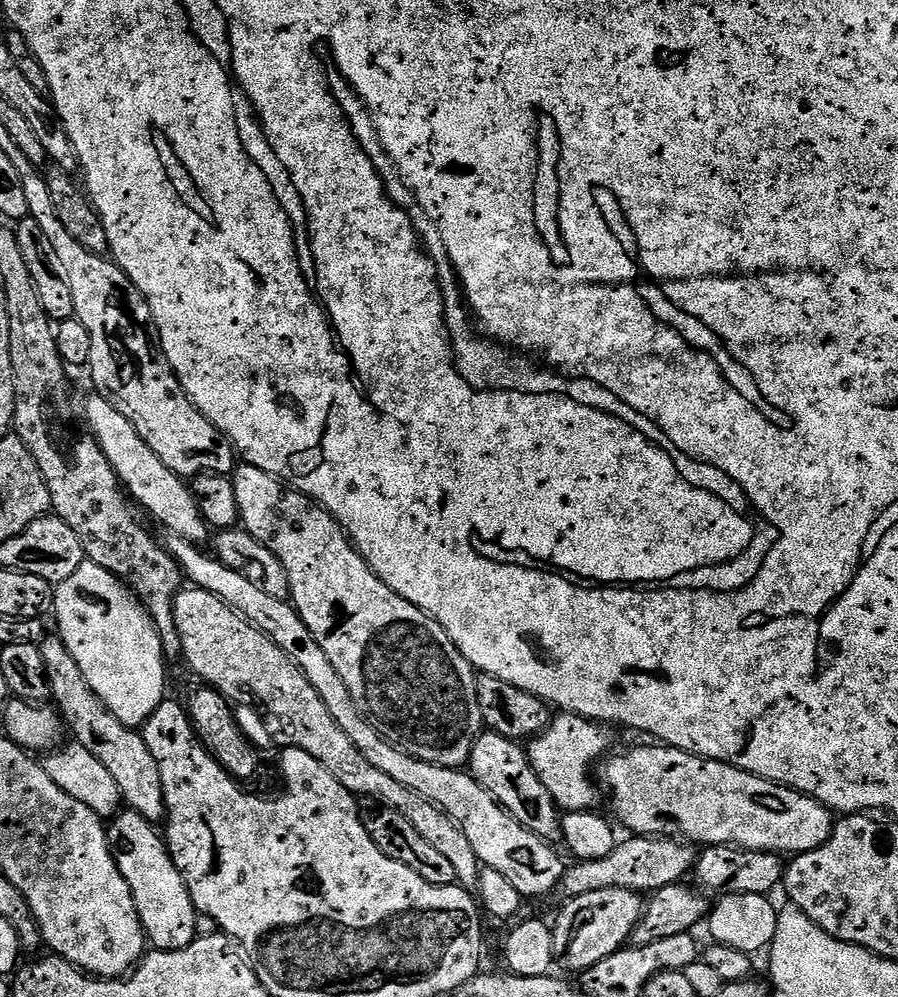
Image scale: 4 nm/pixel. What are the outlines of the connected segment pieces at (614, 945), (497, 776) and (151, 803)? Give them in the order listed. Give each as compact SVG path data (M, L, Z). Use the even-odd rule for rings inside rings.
M611 888L610 890L590 890L581 896L571 897L567 903L568 905L557 914L556 924L551 925L554 938L554 958L559 967L562 966L573 974L579 974L590 966L602 962L602 958L610 958L610 954L620 951L631 941L634 926L638 926L644 913L646 900L641 893Z
M481 731L480 737L474 742L472 757L467 767L470 775L484 787L498 803L526 830L538 834L549 842L561 839L561 809L556 807L554 798L546 786L542 786L542 778L532 772L532 763L523 743L506 738L497 732Z
M59 634L45 635L40 641L40 653L42 662L46 662L46 676L48 685L52 690L51 699L56 700L55 707L62 715L67 729L72 732L71 739L75 743L86 746L106 770L110 770L110 775L114 777L114 782L118 782L121 801L131 811L142 814L142 818L153 822L160 822L165 819L168 807L164 801L164 787L162 786L162 770L150 754L150 746L146 746L143 735L135 728L127 728L90 690L90 682L86 682L86 674L82 674L82 666L74 662L74 654L66 650Z

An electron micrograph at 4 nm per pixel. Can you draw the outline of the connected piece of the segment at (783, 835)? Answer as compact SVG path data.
M652 746L656 748L632 748L629 752L620 752L609 755L607 759L599 765L598 780L603 791L612 799L612 808L616 811L615 819L625 824L629 833L638 836L670 836L679 838L693 846L731 846L742 848L746 852L775 852L777 854L799 854L809 852L818 846L822 846L832 836L834 827L834 813L831 808L827 808L822 802L810 798L801 792L795 792L793 788L788 788L784 784L776 784L772 780L767 780L761 776L755 776L753 772L747 772L741 768L734 767L733 764L723 764L717 760L708 760L705 756L695 756L689 752L683 752L677 748L667 746Z

